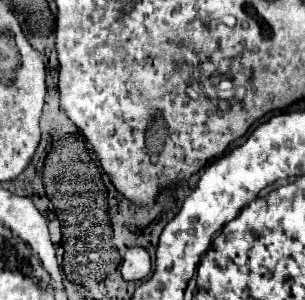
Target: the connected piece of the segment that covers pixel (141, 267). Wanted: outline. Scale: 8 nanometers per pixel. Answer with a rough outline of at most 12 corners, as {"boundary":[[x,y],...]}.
{"boundary":[[142,247],[126,251],[120,265],[126,281],[146,279],[152,269]]}

